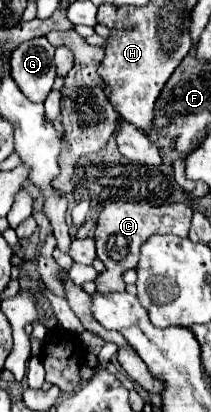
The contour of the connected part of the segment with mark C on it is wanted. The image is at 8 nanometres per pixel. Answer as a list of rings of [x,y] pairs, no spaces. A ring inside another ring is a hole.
[[[123,200],[107,202],[99,214],[97,230],[95,230],[97,258],[105,264],[105,272],[99,274],[99,278],[95,280],[97,290],[99,292],[109,292],[109,290],[121,292],[121,290],[125,290],[121,276],[125,270],[137,266],[141,244],[153,234],[187,236],[189,228],[191,228],[191,216],[193,216],[193,210],[187,204],[151,206],[147,202],[123,202]]]

